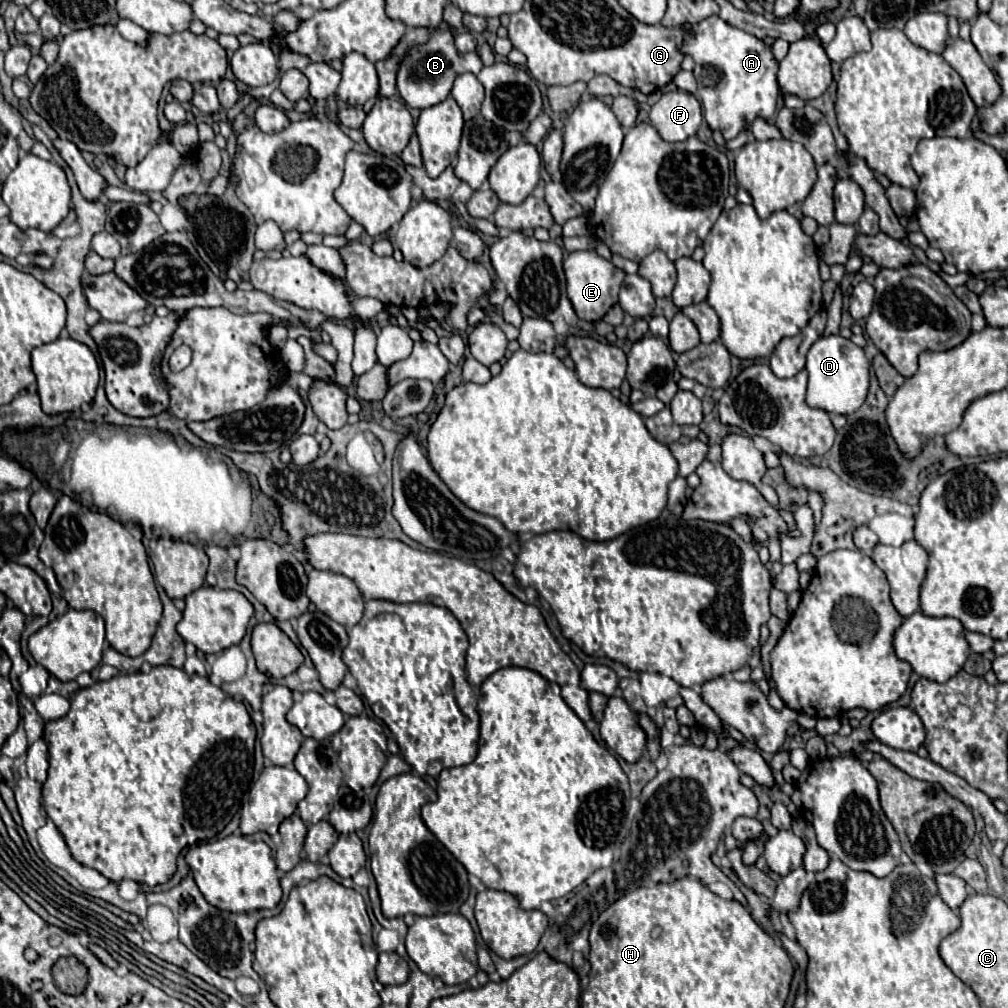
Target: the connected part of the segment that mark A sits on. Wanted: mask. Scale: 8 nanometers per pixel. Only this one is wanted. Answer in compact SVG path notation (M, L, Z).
M709 16L691 28L695 28L695 38L687 40L683 50L695 60L693 74L699 82L701 108L709 128L713 132L719 130L725 140L731 140L739 132L749 130L755 118L773 118L779 98L775 78L779 62L771 46L745 30L725 24L719 16Z

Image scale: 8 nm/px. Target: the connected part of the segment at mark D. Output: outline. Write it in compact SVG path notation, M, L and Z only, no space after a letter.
M821 336L807 352L805 370L809 374L807 404L825 412L835 412L849 416L865 402L869 390L869 360L863 348L855 346L851 340L837 336Z

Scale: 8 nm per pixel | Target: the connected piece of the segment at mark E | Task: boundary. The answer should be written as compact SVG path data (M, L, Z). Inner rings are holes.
M571 252L565 262L565 278L567 278L567 294L573 304L573 310L585 322L601 320L607 310L617 302L619 286L625 278L625 272L613 266L609 260L597 256L597 252Z

